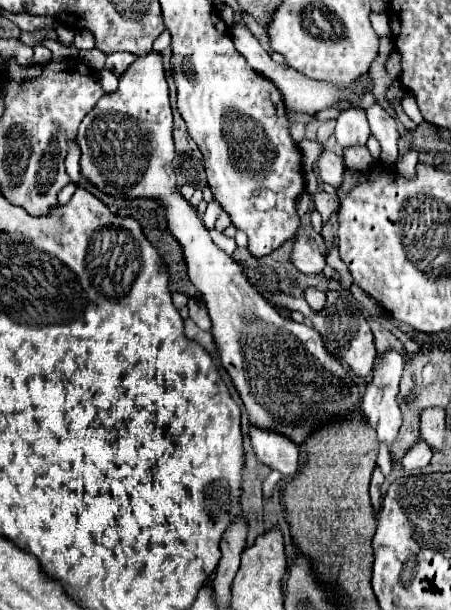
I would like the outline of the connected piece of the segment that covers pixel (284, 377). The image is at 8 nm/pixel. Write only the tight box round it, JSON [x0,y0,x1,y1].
[77,52,361,444]

